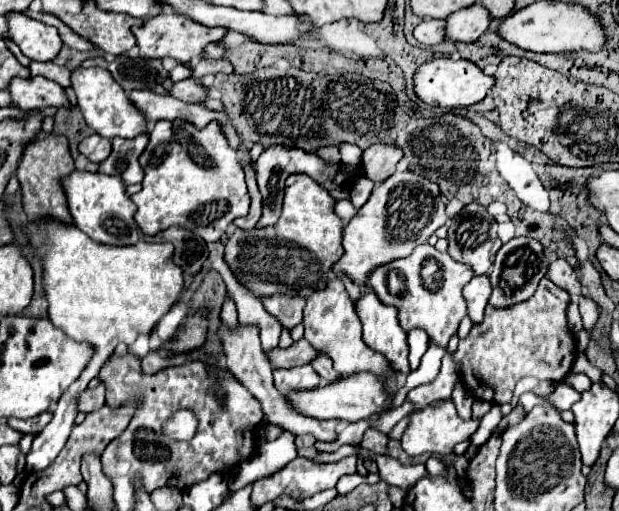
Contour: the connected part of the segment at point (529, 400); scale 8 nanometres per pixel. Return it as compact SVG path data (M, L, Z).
M526 392L522 394L519 398L518 404L521 404L526 414L529 413L536 405L550 406L556 410L556 408L552 406L547 400L545 400L543 397L536 396L532 392Z

